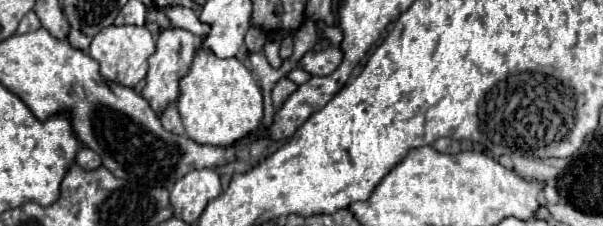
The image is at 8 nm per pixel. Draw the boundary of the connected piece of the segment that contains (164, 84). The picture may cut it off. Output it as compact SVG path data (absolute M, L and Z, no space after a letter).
M164 29L160 31L160 37L156 41L156 51L148 59L148 75L146 75L146 87L142 91L142 97L152 105L152 109L160 115L160 109L168 105L168 101L176 101L178 97L178 81L188 71L188 65L192 63L196 53L196 35L192 35L186 29Z

